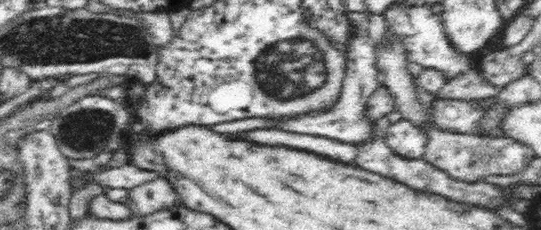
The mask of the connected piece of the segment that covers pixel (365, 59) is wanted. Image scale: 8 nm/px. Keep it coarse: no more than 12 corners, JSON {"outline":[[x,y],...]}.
{"outline":[[350,24],[347,68],[332,108],[276,120],[274,128],[370,142],[365,115],[378,89],[375,44]]}

